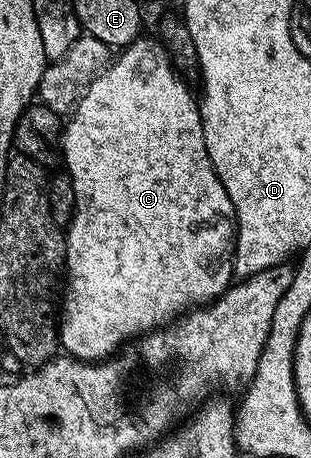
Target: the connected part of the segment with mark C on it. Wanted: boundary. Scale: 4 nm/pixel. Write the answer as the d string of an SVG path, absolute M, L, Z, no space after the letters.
M142 37L132 43L130 47L124 48L120 52L121 55L112 60L109 66L101 72L97 78L89 82L88 87L85 88L85 94L77 100L71 114L68 116L67 122L63 127L63 138L61 140L61 150L63 152L63 167L64 170L71 177L71 181L74 183L75 191L75 207L73 219L67 226L67 230L64 232L65 236L65 262L63 264L63 287L65 283L65 307L63 303L63 318L59 323L59 343L63 348L66 356L82 361L100 361L102 359L110 358L114 353L121 350L122 346L150 331L156 331L164 328L166 325L174 322L178 317L185 314L194 305L204 305L206 303L212 303L214 299L217 299L229 286L234 282L235 276L233 273L233 256L235 254L235 240L237 237L237 218L235 217L235 209L231 205L231 197L227 197L227 189L223 189L223 185L219 181L219 177L215 173L215 169L211 165L209 160L209 154L207 153L207 141L203 137L203 125L201 124L201 109L198 100L193 99L193 95L189 92L189 87L180 79L178 68L173 66L173 61L169 57L169 52L165 50L160 41L156 38L148 39L148 37Z

